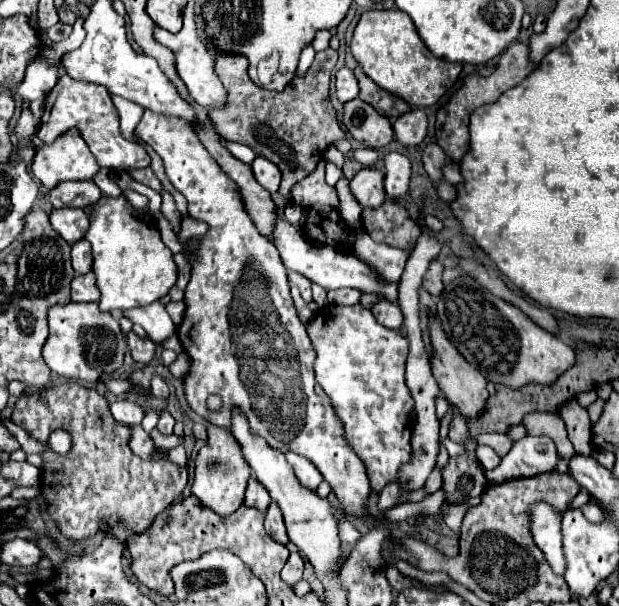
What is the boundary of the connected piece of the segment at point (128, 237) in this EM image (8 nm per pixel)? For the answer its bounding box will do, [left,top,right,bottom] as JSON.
[85,196,177,312]

